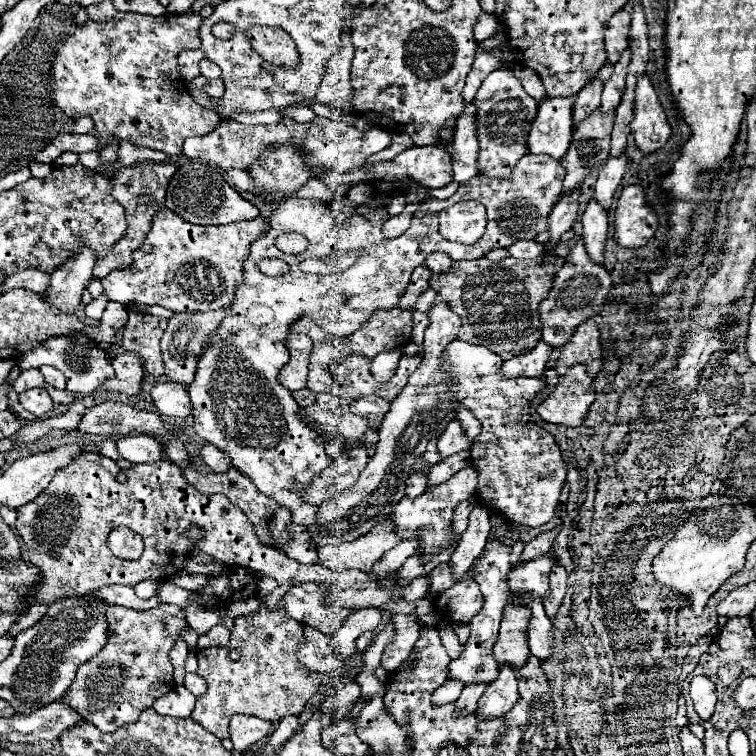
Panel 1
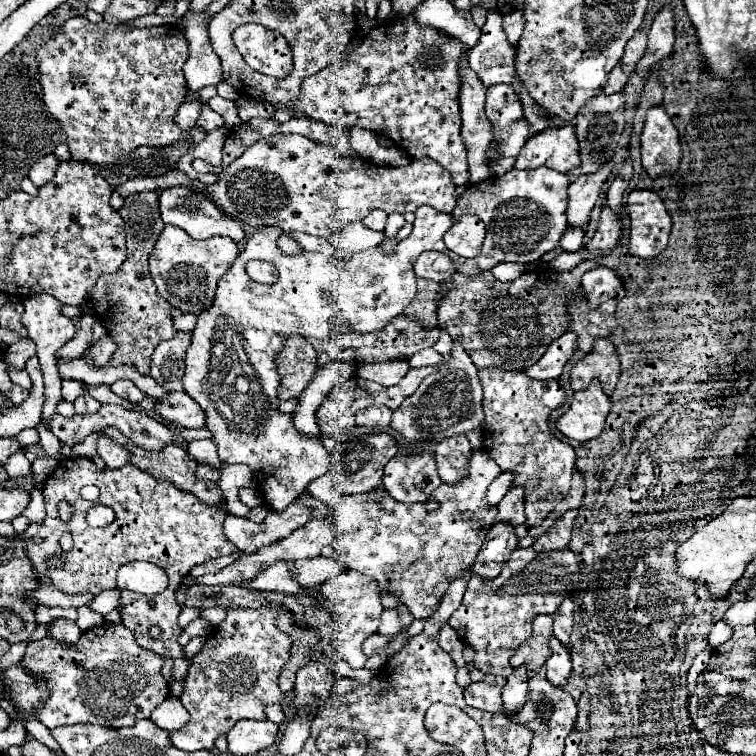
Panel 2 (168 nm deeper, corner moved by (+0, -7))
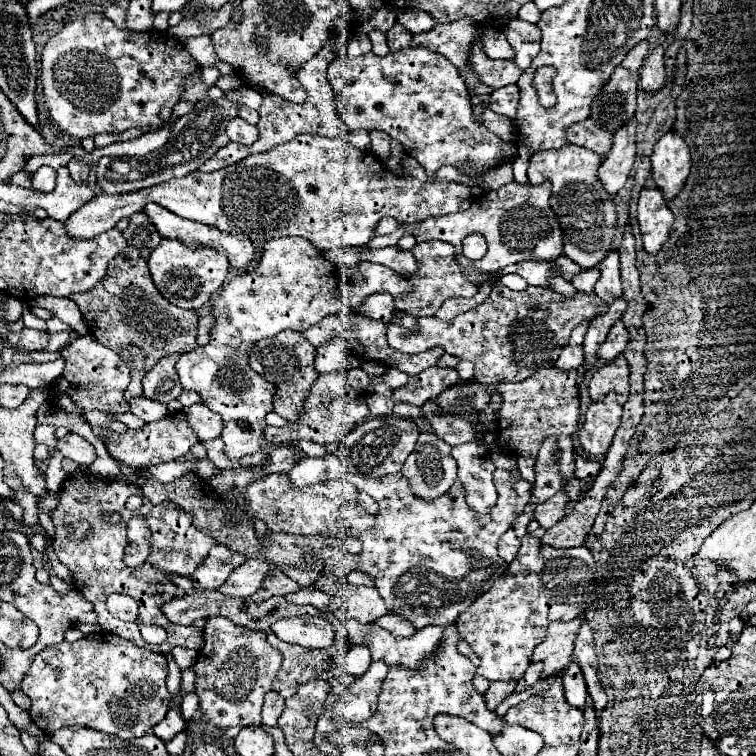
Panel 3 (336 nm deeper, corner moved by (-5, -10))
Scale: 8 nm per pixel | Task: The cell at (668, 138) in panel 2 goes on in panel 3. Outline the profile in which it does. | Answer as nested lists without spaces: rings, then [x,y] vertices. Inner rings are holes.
[[[670,130],[654,144],[650,160],[656,186],[662,190],[664,200],[672,200],[682,190],[690,174],[688,144],[678,138],[674,130]]]

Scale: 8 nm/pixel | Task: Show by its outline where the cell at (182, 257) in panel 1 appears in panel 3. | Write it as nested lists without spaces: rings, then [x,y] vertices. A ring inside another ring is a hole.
[[[162,238],[158,248],[148,258],[148,268],[156,288],[168,302],[186,310],[200,310],[212,298],[212,294],[216,294],[224,284],[230,264],[226,256],[222,256],[222,252],[214,248],[192,250],[192,248],[186,248],[186,244],[182,244],[180,240]]]

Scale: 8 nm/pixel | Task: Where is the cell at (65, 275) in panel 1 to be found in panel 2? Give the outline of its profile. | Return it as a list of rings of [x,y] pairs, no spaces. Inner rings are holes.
[[[45,293],[37,295],[37,297],[27,297],[23,301],[23,317],[21,317],[21,325],[27,329],[27,335],[35,341],[37,345],[37,357],[41,361],[43,367],[43,377],[45,377],[45,403],[43,403],[43,423],[45,427],[49,427],[49,419],[57,413],[57,405],[61,401],[61,377],[59,377],[59,367],[55,363],[55,353],[75,335],[75,323],[69,317],[63,317],[61,311],[61,301],[57,301],[55,297],[49,297]]]

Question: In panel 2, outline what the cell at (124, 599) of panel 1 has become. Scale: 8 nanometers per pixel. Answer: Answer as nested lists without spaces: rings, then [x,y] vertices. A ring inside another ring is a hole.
[[[39,585],[37,597],[33,597],[37,605],[49,605],[49,607],[81,607],[81,605],[89,605],[91,599],[93,595],[77,595],[77,597],[65,595],[55,585]]]

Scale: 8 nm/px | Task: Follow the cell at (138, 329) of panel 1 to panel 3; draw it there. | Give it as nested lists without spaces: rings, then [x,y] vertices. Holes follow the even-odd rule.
[[[146,212],[134,214],[130,218],[130,226],[122,234],[128,240],[128,248],[110,262],[106,278],[100,280],[92,290],[70,298],[80,308],[94,338],[114,350],[128,364],[132,380],[124,396],[126,400],[130,400],[142,394],[142,378],[160,358],[174,352],[190,352],[192,348],[196,348],[198,312],[182,310],[170,304],[156,290],[146,260],[160,244],[162,236],[158,236],[158,230],[154,228],[154,224],[150,224]]]

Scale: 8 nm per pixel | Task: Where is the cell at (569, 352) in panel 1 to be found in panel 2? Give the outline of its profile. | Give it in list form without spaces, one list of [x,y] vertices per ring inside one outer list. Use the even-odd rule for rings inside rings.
[[[597,339],[595,349],[583,357],[571,369],[571,387],[573,391],[583,391],[593,379],[599,379],[607,395],[613,393],[617,379],[621,375],[621,363],[615,351],[615,345],[609,339]]]

